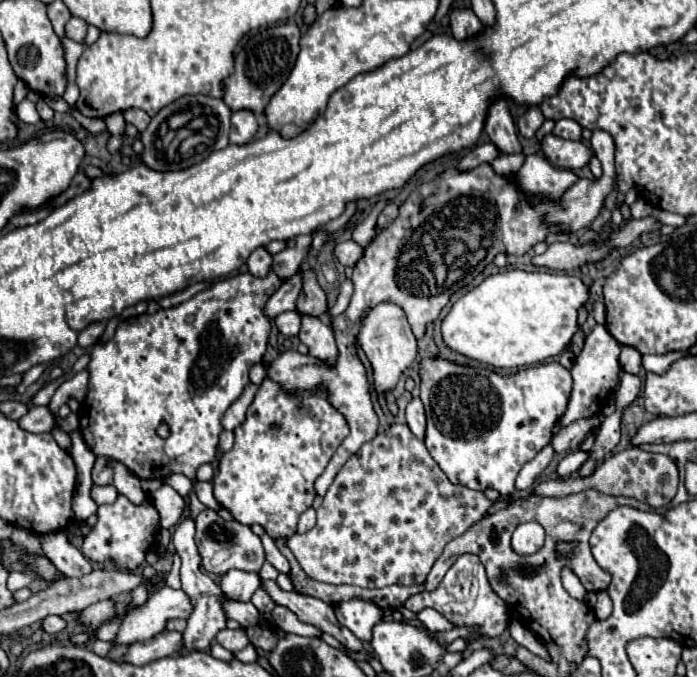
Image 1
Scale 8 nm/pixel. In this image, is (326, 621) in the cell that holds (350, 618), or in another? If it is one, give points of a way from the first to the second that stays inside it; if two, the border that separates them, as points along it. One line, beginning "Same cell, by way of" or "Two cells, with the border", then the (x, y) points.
Two cells, with the border (334, 607), (336, 617), (341, 626), (351, 630), (366, 645)

